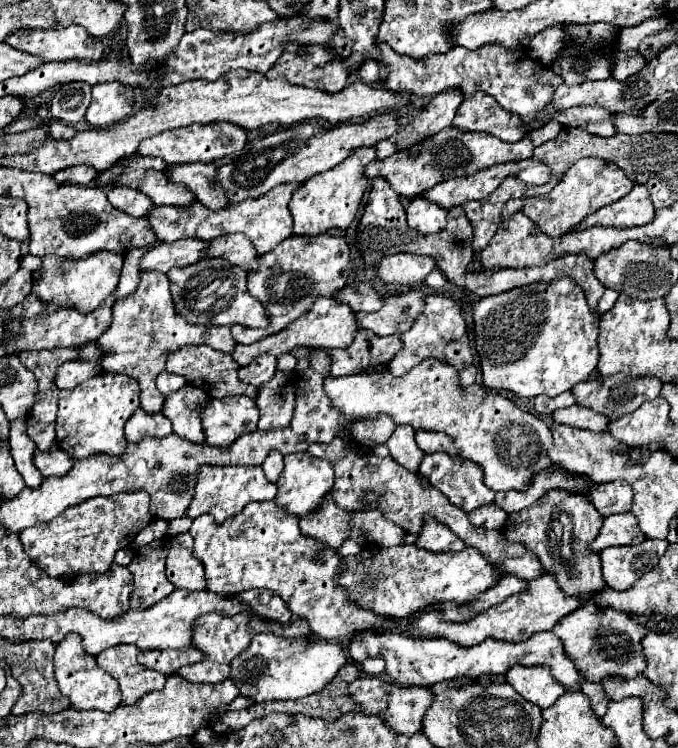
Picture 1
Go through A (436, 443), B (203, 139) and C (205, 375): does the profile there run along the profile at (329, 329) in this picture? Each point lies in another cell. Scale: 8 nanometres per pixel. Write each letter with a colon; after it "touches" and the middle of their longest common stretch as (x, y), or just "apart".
A: apart
B: apart
C: touches (234, 360)

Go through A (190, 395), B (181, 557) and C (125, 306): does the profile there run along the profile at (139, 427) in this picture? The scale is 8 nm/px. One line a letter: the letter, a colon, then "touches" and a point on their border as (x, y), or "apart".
A: touches (169, 420)
B: apart
C: touches (149, 412)

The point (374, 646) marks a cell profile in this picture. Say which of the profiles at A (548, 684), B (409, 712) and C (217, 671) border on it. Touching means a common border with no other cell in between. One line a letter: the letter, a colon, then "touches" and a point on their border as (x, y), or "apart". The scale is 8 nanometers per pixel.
A: touches (539, 665)
B: touches (405, 685)
C: apart

